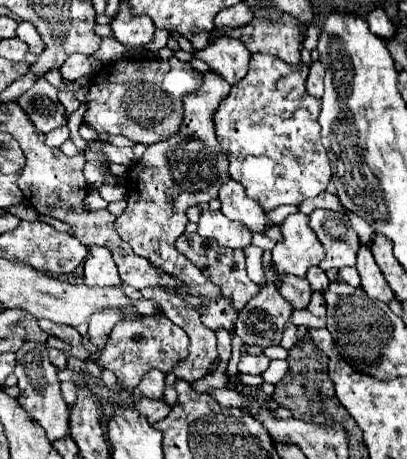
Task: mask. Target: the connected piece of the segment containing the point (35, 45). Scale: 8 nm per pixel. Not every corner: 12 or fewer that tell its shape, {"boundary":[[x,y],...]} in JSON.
{"boundary":[[20,23],[16,35],[34,55],[44,51],[38,31],[30,23]]}

